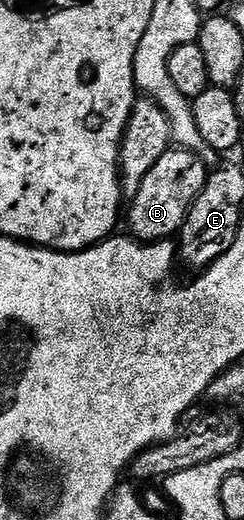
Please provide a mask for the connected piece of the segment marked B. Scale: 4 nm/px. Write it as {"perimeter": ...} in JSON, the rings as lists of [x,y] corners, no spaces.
{"perimeter":[[[169,148],[150,168],[146,180],[138,186],[138,192],[130,199],[126,210],[127,233],[137,242],[163,242],[179,235],[188,210],[194,204],[198,192],[206,184],[210,173],[209,163],[204,162],[193,150]]]}

